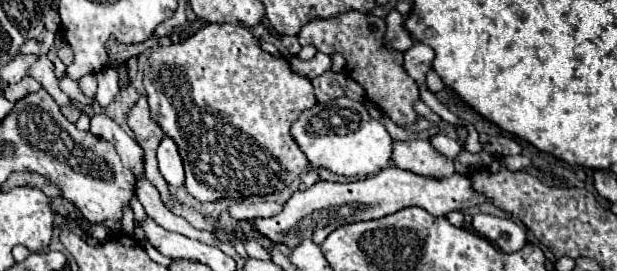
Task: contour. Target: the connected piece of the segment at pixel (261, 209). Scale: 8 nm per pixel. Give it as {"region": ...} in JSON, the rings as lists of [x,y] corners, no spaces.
{"region":[[[233,202],[231,204],[231,216],[237,220],[251,220],[251,218],[271,218],[283,210],[277,202]]]}

